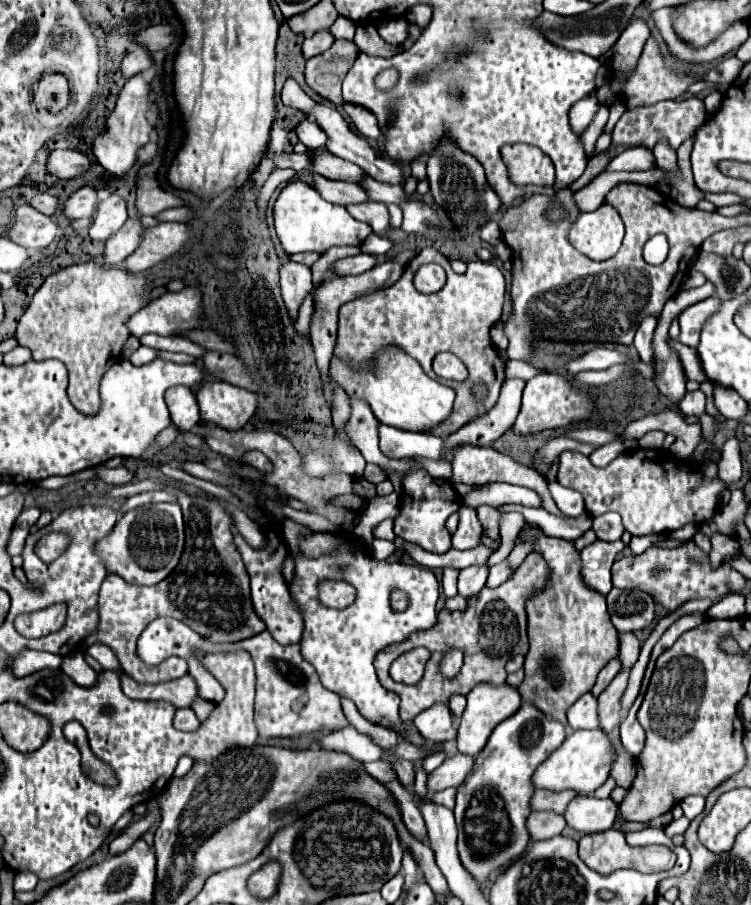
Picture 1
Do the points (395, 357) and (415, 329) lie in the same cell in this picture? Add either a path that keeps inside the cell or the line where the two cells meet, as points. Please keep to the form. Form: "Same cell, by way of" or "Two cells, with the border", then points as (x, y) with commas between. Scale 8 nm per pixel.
Two cells, with the border (370, 369), (376, 366), (376, 358), (380, 355), (380, 351), (389, 344), (400, 346), (408, 355), (416, 359), (422, 368)

